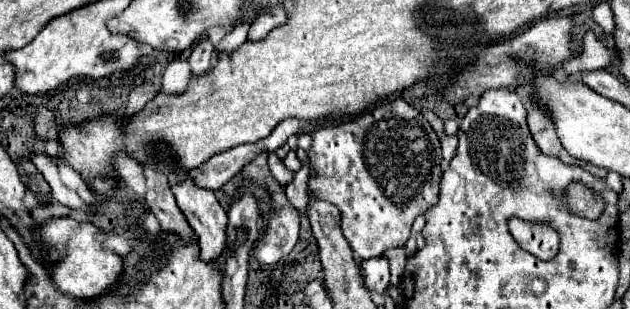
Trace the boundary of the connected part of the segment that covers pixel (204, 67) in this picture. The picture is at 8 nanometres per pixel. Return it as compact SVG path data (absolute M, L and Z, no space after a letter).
M209 38L200 40L200 43L192 49L192 55L188 59L192 67L192 75L206 75L212 69L212 55L214 46Z

